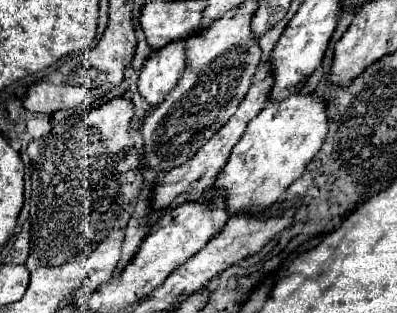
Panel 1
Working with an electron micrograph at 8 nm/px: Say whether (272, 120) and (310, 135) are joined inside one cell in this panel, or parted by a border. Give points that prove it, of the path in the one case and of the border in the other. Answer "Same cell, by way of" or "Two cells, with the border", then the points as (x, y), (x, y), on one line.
Same cell, by way of (295, 122)

